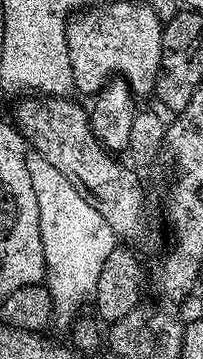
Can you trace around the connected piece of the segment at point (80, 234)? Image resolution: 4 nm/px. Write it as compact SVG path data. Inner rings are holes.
M29 153L26 157L26 170L30 172L30 185L34 185L34 197L38 200L38 229L42 233L46 286L55 314L59 318L61 315L62 318L71 320L77 314L76 307L93 298L98 285L98 273L102 273L102 265L118 246L118 240L101 214L88 203L80 188L71 184L62 173L58 173L46 158L37 153Z

